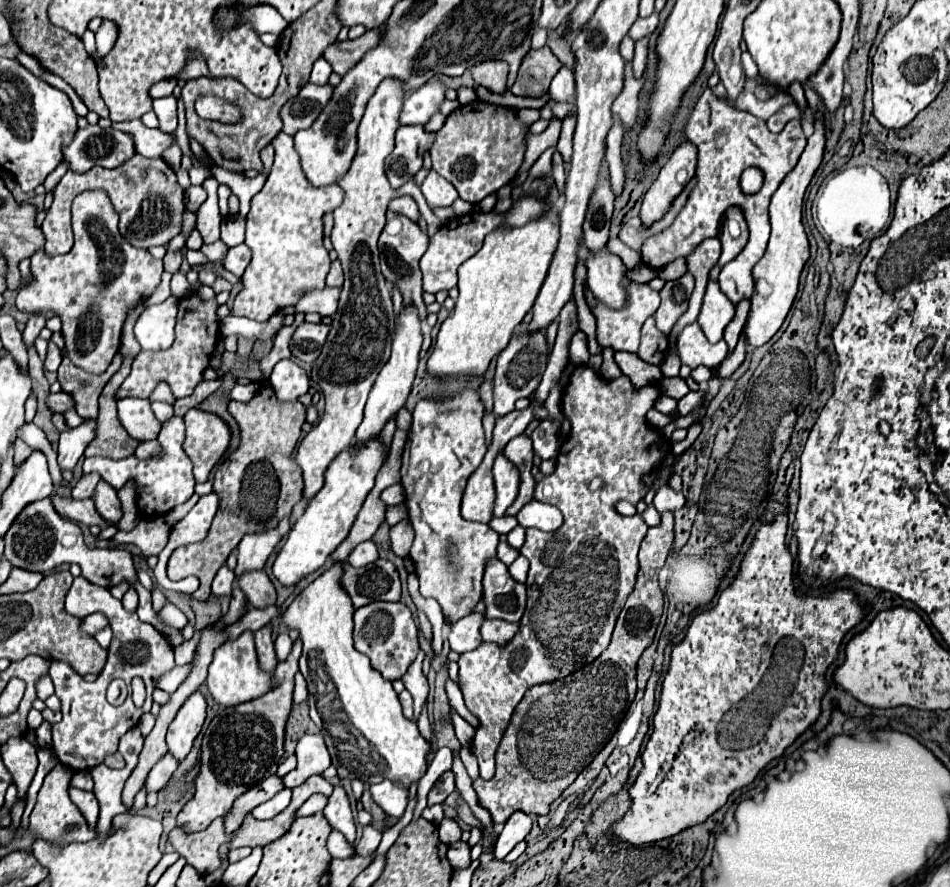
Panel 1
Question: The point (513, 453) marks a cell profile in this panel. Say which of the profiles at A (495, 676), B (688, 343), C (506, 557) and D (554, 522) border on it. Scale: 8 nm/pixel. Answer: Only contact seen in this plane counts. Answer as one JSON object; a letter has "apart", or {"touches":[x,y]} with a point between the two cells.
{"A":{"touches":[533,490]},"B":"apart","C":"apart","D":{"touches":[522,506]}}

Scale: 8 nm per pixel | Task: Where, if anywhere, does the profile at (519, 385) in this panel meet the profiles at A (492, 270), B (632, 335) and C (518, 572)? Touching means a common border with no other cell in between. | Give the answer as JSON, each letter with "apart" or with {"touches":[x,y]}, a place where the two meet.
{"A":{"touches":[505,347]},"B":"apart","C":"apart"}

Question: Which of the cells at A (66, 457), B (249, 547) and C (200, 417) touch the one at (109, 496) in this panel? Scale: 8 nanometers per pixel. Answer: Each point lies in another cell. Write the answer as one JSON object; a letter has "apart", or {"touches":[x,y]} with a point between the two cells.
{"A":"apart","B":"apart","C":"apart"}

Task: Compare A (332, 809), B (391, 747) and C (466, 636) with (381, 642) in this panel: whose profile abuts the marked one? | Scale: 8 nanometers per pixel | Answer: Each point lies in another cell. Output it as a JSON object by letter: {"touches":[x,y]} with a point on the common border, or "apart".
{"A":"apart","B":{"touches":[363,653]},"C":"apart"}

